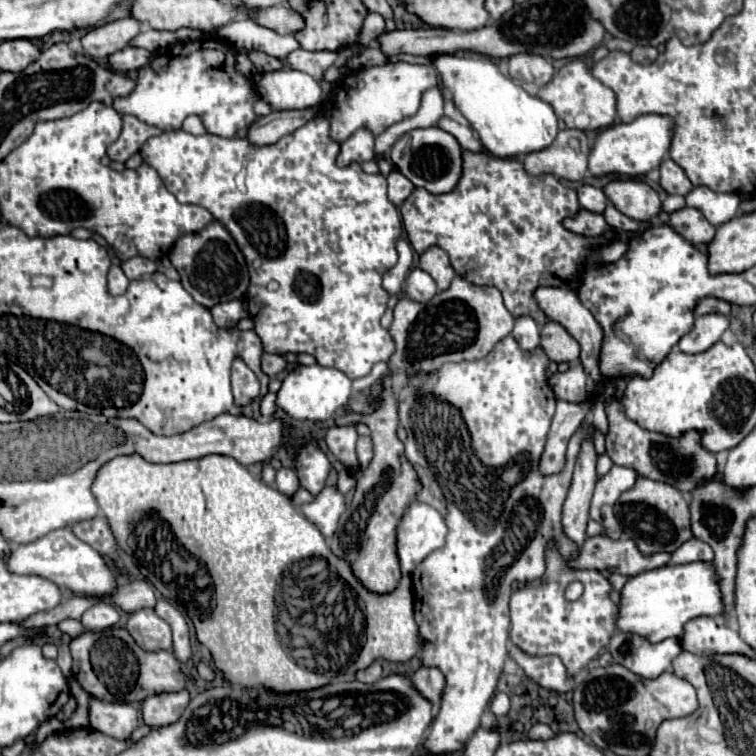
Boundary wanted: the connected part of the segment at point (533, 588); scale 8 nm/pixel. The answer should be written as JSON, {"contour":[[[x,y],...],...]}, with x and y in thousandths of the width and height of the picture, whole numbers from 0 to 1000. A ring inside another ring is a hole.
{"contour":[[[726,729],[726,734],[729,734],[729,739],[724,742],[724,755],[721,755],[716,771],[684,779],[676,787],[676,798],[673,798],[673,803],[676,803],[676,832],[673,832],[676,848],[700,866],[737,866],[747,877],[753,896],[763,896],[776,880],[782,880],[795,866],[798,856],[806,853],[806,843],[816,835],[819,806],[806,790],[811,776],[803,763],[798,763],[792,755],[763,755],[763,753],[747,750],[742,745],[737,729]],[[755,769],[769,769],[774,776],[774,784],[769,787],[769,792],[763,792],[758,798],[747,795],[747,790],[745,790],[745,779]]]}

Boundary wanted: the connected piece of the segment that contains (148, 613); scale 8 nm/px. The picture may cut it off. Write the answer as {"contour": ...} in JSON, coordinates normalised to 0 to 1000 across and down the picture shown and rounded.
{"contour":[[[184,806],[173,811],[168,835],[189,861],[226,858],[226,829],[208,816],[202,806]]]}

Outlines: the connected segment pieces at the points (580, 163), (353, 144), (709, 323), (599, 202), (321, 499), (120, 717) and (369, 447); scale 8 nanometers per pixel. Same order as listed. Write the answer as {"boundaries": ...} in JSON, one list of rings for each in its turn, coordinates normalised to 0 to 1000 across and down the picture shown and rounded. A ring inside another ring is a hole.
{"boundaries":[[[[745,171],[718,200],[700,202],[692,213],[697,231],[737,231],[750,239],[769,239],[776,231],[779,187],[766,171]]],[[[475,171],[459,187],[451,189],[451,205],[446,205],[448,221],[462,221],[462,216],[483,216],[496,208],[493,179],[485,171]]],[[[951,414],[919,419],[914,438],[898,448],[896,459],[906,467],[935,464],[940,456],[946,456],[954,448],[954,443],[962,433],[964,433],[964,422]]],[[[769,245],[763,250],[763,261],[766,261],[766,269],[771,276],[782,279],[782,282],[798,282],[800,274],[803,274],[803,261],[795,250],[790,247],[782,247],[782,245]]],[[[427,644],[411,665],[401,665],[396,673],[411,692],[417,692],[425,700],[430,710],[440,710],[448,684],[456,676],[456,660],[446,649],[446,644]]],[[[126,922],[118,925],[118,959],[149,978],[165,980],[181,962],[181,938],[171,930],[144,930]]],[[[475,578],[472,581],[472,604],[478,620],[483,620],[493,604],[493,583],[488,578]]]]}

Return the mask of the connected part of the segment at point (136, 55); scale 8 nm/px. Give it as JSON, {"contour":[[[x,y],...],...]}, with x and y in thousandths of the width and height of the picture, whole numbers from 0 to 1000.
{"contour":[[[165,62],[165,65],[144,73],[144,86],[149,94],[168,97],[168,94],[181,94],[181,91],[192,89],[197,83],[197,75],[200,75],[200,70],[192,65]]]}

